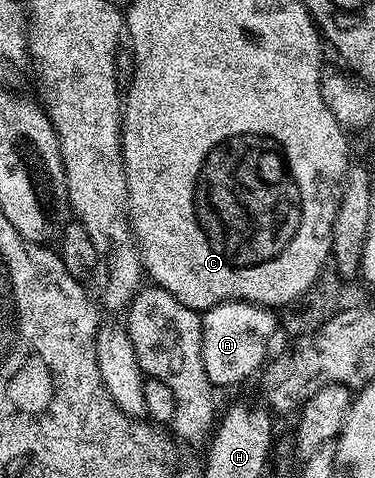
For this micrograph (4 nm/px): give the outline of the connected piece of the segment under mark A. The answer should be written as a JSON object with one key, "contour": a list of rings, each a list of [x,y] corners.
{"contour":[[[221,302],[217,306],[201,314],[201,331],[203,332],[203,368],[207,372],[207,380],[214,388],[221,386],[237,386],[244,378],[260,371],[266,365],[265,353],[269,350],[269,341],[273,333],[278,333],[279,318],[270,307],[257,306],[253,302]]]}

